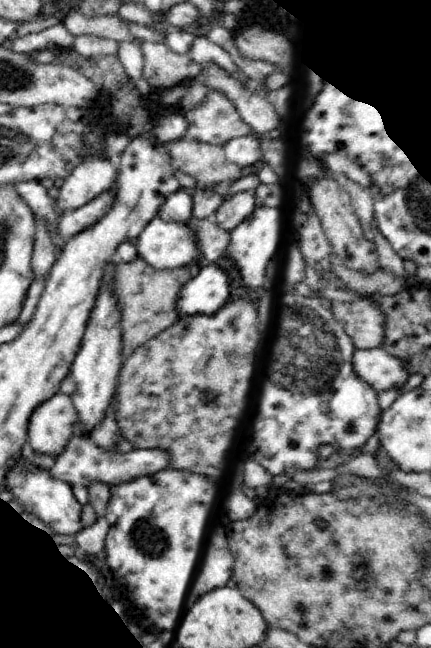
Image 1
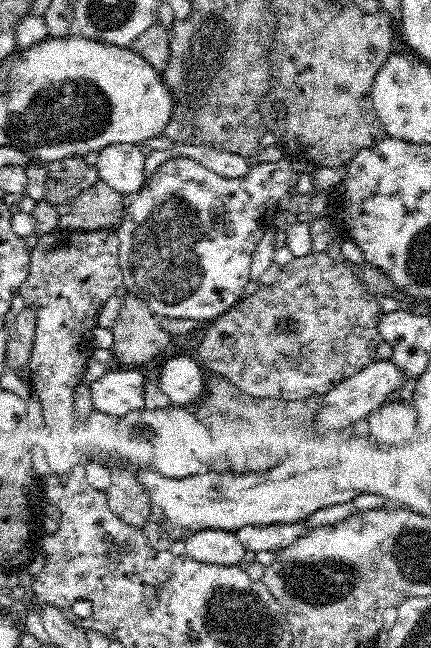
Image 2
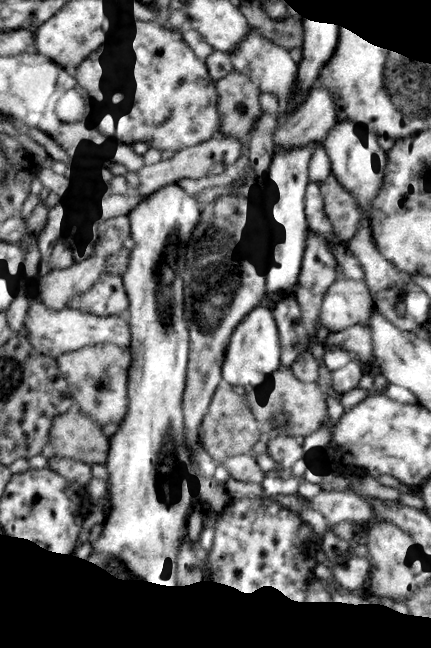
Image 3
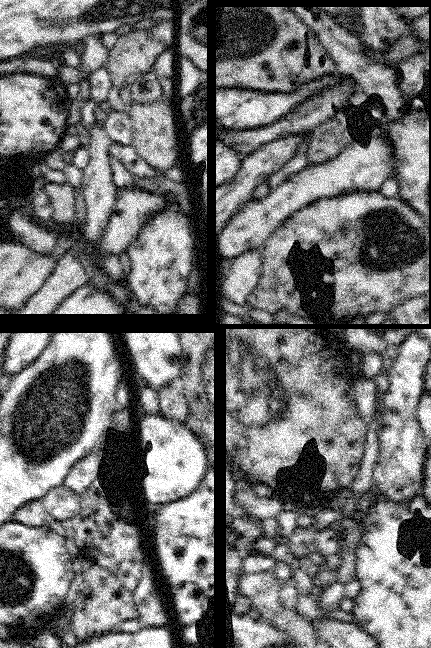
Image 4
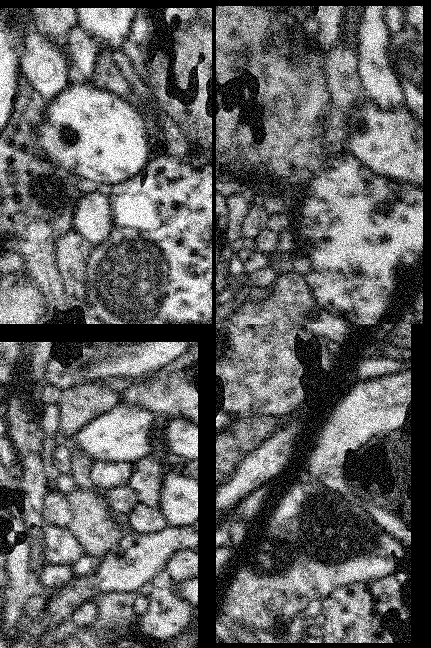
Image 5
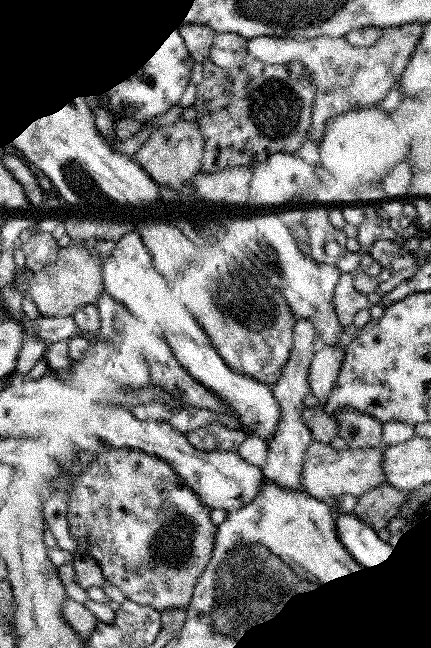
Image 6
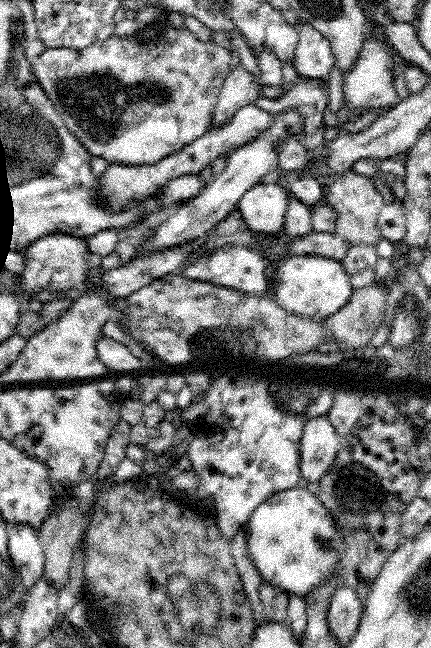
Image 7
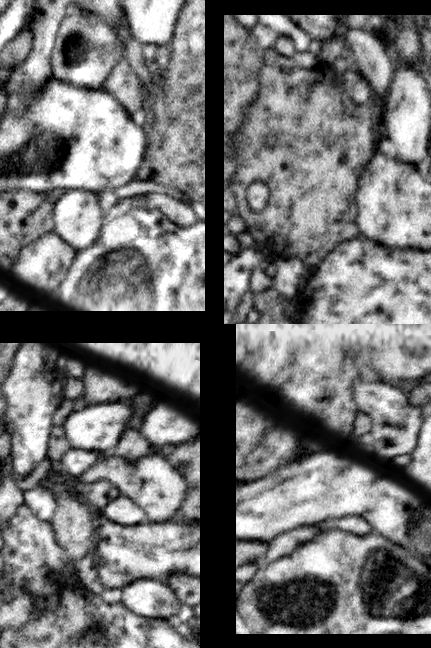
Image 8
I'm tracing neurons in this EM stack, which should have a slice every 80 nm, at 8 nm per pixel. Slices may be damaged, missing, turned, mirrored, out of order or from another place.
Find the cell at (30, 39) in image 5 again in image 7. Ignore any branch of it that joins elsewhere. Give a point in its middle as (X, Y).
(344, 618)

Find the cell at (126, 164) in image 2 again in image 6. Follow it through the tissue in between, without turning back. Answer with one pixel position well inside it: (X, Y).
(275, 182)

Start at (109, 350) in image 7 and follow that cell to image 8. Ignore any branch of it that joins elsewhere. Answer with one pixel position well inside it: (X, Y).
(396, 427)

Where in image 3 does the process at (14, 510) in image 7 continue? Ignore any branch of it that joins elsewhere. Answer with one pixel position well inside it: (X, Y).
(84, 24)

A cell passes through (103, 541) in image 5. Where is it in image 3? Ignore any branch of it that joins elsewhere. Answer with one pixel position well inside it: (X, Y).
(285, 405)

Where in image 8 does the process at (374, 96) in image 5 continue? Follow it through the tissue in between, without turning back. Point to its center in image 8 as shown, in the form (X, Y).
(408, 116)

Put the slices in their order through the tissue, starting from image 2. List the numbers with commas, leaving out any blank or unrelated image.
2, 8, 1, 5, 7, 4, 6, 3

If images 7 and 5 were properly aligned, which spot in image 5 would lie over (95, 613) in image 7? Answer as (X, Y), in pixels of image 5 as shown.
(293, 38)

